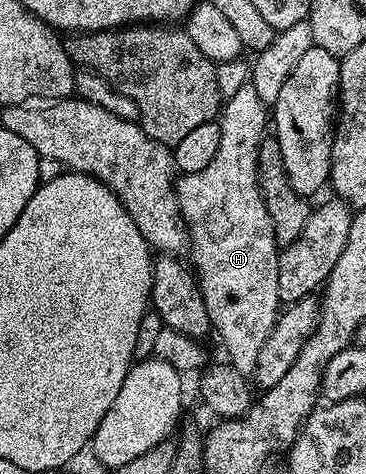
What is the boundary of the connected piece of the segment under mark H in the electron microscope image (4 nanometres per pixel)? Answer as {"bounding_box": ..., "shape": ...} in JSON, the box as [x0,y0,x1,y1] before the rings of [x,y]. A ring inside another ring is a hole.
{"bounding_box":[174,84,282,376],"shape":[[[249,84],[226,99],[218,121],[220,139],[214,160],[202,172],[180,174],[174,185],[180,217],[188,227],[191,265],[206,304],[208,321],[215,324],[215,333],[217,330],[228,334],[224,338],[227,361],[248,376],[255,371],[258,352],[262,352],[262,344],[266,344],[272,331],[271,321],[256,321],[267,314],[279,315],[282,310],[278,288],[280,250],[256,179],[258,144],[266,137],[264,125],[269,125],[270,114]],[[227,318],[236,322],[224,322]],[[243,318],[248,322],[240,322]]]}

